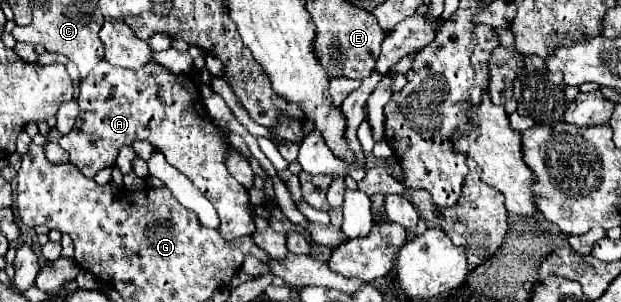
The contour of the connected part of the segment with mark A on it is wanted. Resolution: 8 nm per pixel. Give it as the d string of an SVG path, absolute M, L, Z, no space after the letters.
M100 61L92 73L80 83L80 95L78 95L80 113L76 119L74 129L68 135L60 137L60 147L70 155L70 161L80 167L80 171L86 177L94 177L100 169L106 165L114 165L120 147L132 145L134 141L148 141L158 149L166 161L176 167L180 173L184 173L200 191L202 195L214 205L220 217L220 235L228 241L240 239L240 237L252 237L256 231L254 215L250 211L250 197L236 179L232 179L230 171L226 169L226 157L230 151L230 143L226 133L214 125L212 117L208 115L204 107L204 99L198 91L198 85L188 75L174 75L162 65L148 65L142 69L120 69L112 67L106 61Z

